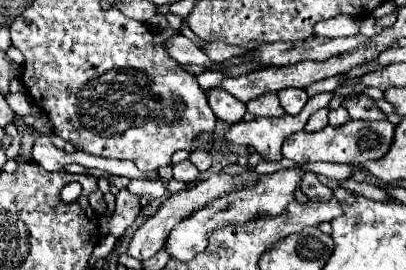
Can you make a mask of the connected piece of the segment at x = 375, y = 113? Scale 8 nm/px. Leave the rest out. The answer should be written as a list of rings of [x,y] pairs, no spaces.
[[[359,95],[355,99],[349,99],[343,103],[351,115],[351,119],[383,119],[385,115],[381,113],[381,109],[375,107],[375,103],[365,97],[365,95]]]

